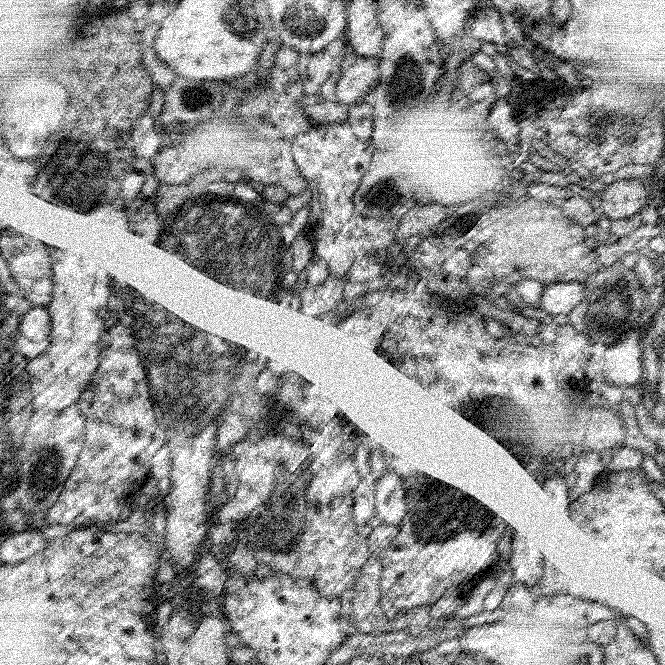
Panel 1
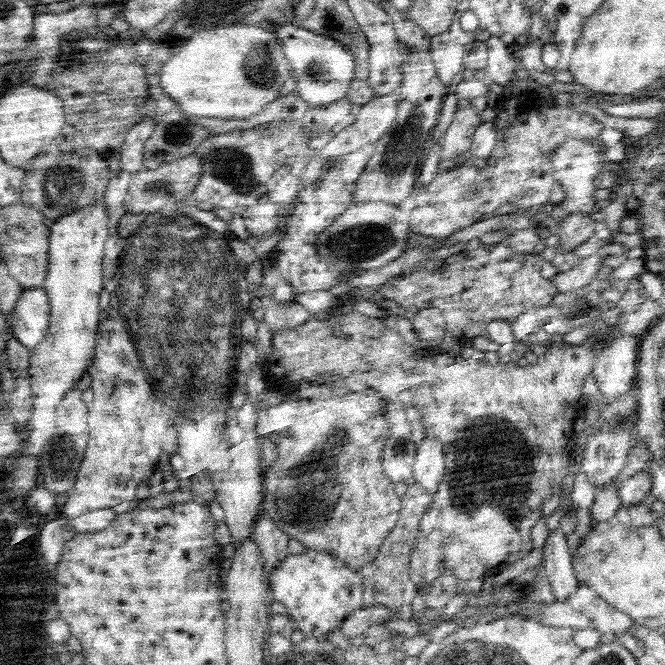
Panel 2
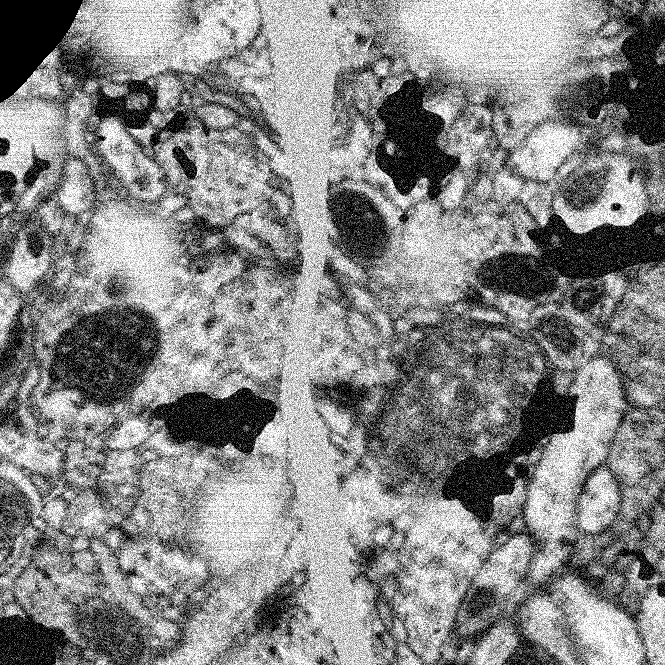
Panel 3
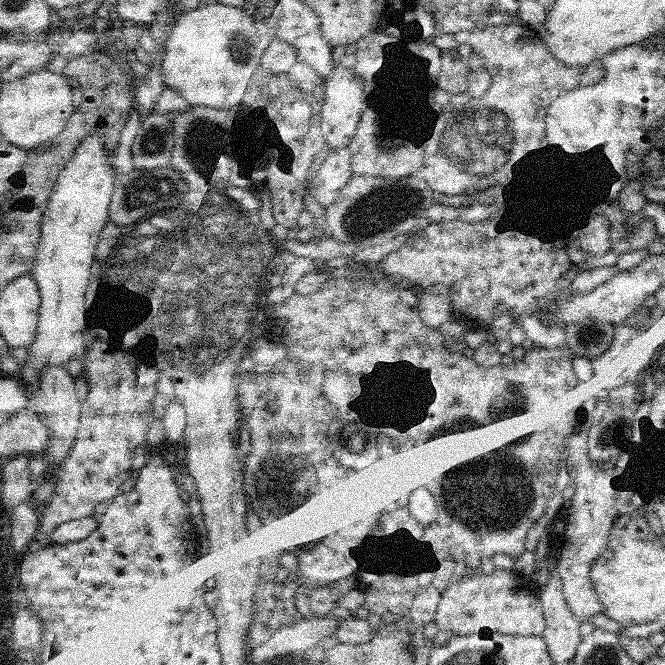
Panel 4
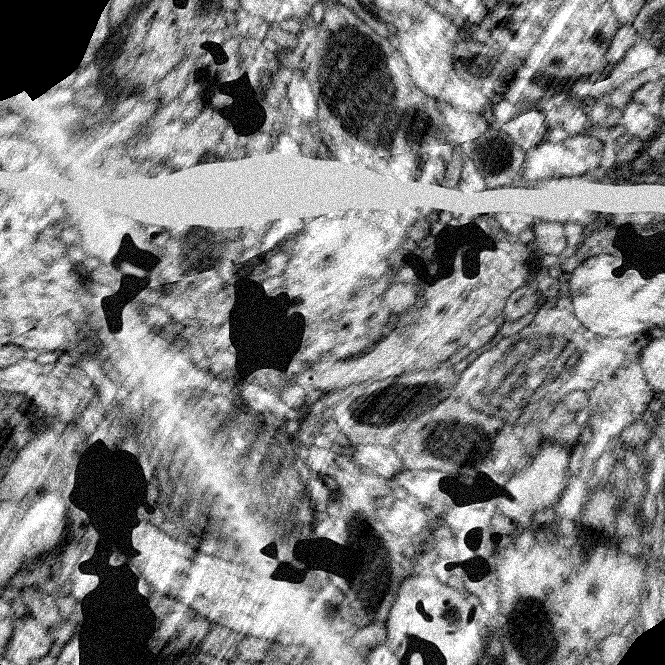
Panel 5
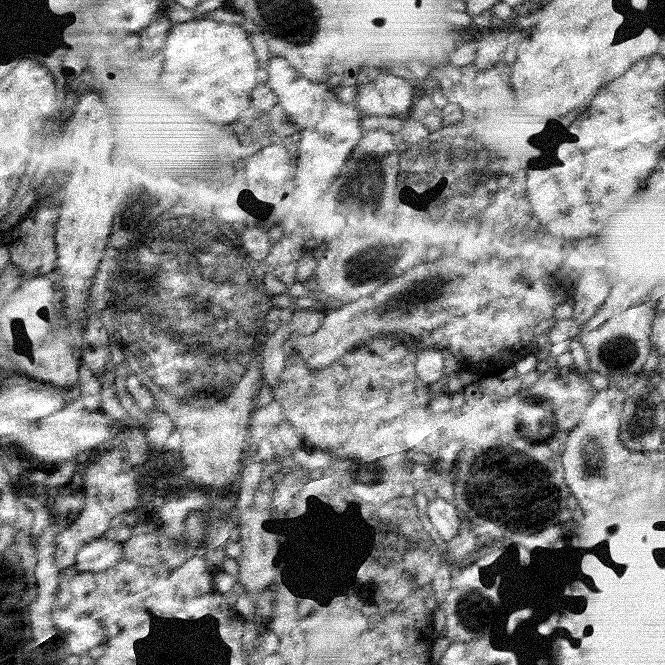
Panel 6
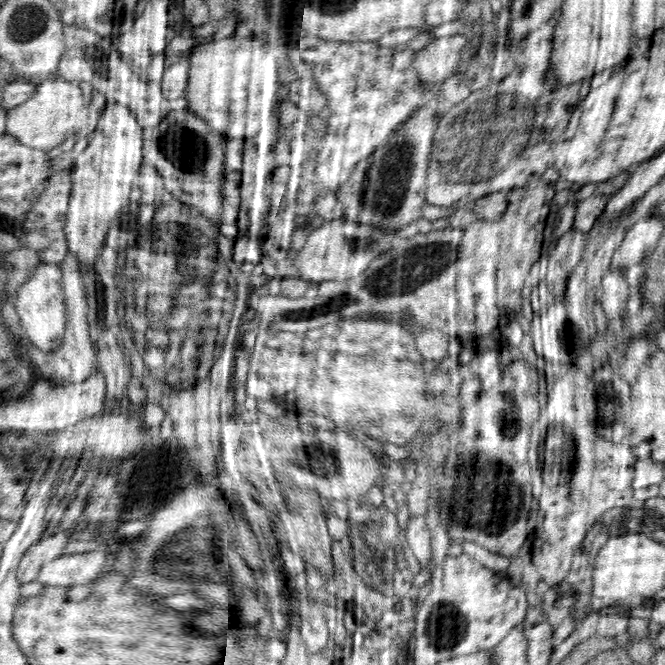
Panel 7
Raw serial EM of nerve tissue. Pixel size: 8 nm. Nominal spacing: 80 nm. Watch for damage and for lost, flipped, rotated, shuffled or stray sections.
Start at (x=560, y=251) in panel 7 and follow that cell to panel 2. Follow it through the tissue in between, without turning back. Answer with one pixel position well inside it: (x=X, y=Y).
(x=576, y=228)

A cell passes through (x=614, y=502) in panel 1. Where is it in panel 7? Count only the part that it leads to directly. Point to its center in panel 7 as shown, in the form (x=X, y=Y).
(x=632, y=566)

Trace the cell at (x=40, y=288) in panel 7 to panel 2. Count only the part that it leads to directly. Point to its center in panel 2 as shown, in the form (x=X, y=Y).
(x=30, y=323)

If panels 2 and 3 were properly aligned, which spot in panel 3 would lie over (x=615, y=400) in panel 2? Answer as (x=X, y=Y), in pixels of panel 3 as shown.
(x=53, y=225)

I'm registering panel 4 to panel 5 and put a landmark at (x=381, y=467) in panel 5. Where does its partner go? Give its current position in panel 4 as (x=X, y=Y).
(x=325, y=175)

